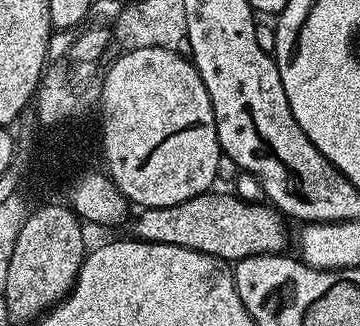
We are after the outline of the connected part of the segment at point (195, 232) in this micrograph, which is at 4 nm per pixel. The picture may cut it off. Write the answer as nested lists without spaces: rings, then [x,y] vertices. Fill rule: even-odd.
[[[211,190],[176,206],[141,209],[134,220],[133,235],[139,240],[147,240],[149,244],[184,246],[227,262],[237,262],[249,256],[285,253],[283,217],[273,207],[262,204],[249,204],[246,200],[221,196],[218,190]]]

